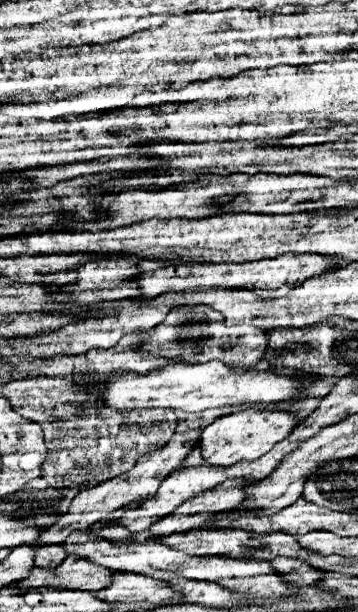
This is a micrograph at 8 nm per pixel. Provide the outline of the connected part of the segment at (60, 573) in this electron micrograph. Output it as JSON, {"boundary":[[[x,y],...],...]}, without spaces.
{"boundary":[[[69,555],[63,559],[61,567],[57,569],[41,569],[33,567],[27,579],[17,581],[19,589],[85,589],[85,591],[97,591],[101,587],[109,585],[109,577],[113,571],[91,565],[83,561],[81,557]]]}

